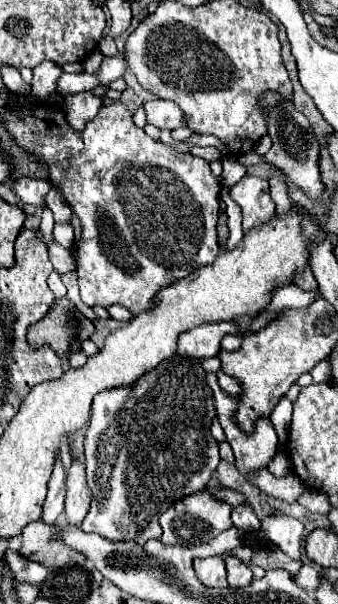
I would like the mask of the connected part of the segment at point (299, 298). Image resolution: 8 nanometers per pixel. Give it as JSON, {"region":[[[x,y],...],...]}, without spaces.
{"region":[[[294,284],[280,288],[280,292],[274,294],[270,306],[266,310],[276,310],[276,308],[308,308],[316,298],[320,296],[320,290],[316,292],[302,292]]]}

